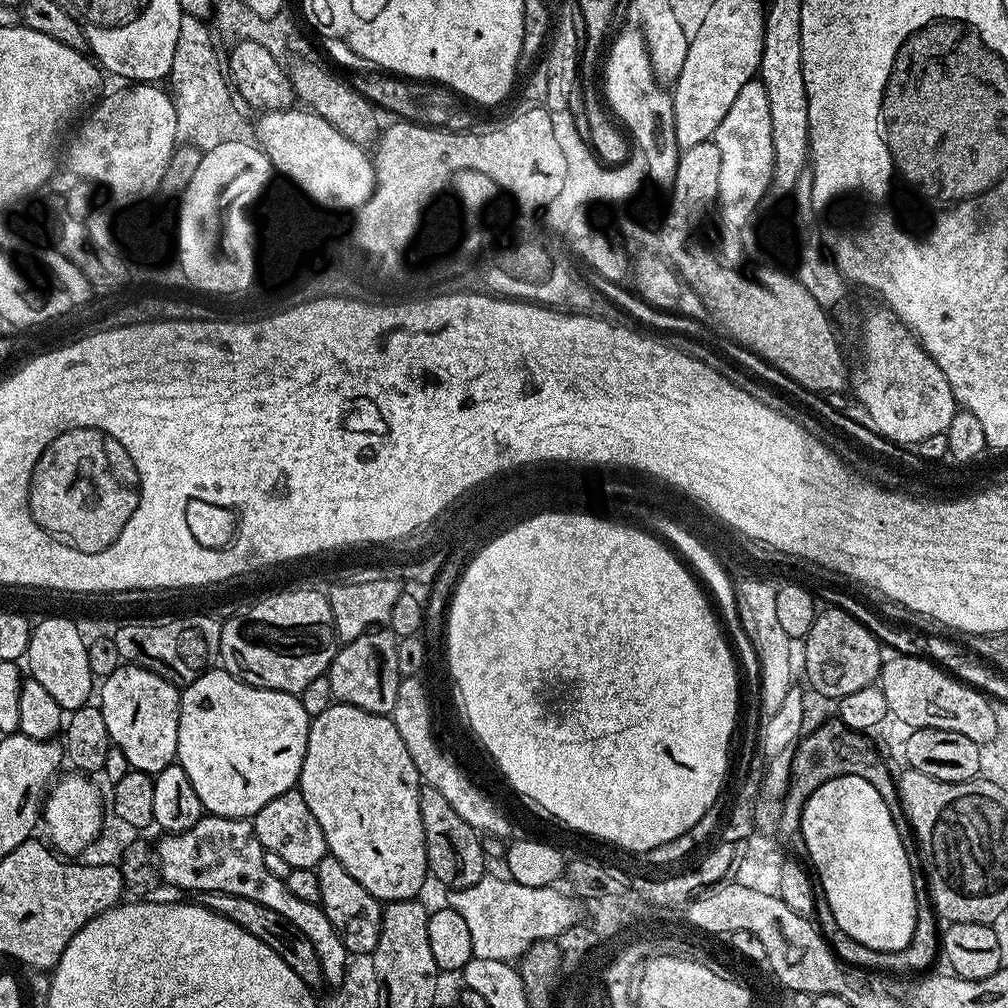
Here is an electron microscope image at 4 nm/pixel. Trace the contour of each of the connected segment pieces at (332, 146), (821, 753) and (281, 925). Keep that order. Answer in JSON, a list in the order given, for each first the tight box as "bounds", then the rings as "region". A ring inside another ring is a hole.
[{"bounds":[254,106,376,210],"region":[[[300,106],[259,113],[254,136],[267,153],[275,171],[289,176],[306,195],[324,208],[355,210],[372,197],[376,188],[376,170],[369,153],[344,137],[318,113]]]},{"bounds":[783,718,922,870],"region":[[[838,718],[826,719],[824,724],[805,735],[793,754],[788,796],[784,799],[783,823],[788,823],[792,830],[799,829],[800,814],[804,809],[804,803],[810,798],[810,794],[814,794],[814,790],[818,790],[818,786],[822,786],[839,776],[861,776],[866,778],[866,782],[870,782],[880,789],[882,798],[886,802],[886,810],[890,810],[890,818],[894,818],[894,826],[902,838],[902,846],[906,850],[910,866],[914,870],[919,869],[922,861],[917,855],[916,835],[912,829],[910,818],[906,818],[906,810],[902,810],[894,772],[888,769],[887,762],[880,757],[879,750],[868,739],[869,737],[865,733],[847,728]]]},{"bounds":[198,892,322,986],"region":[[[201,892],[198,896],[198,902],[203,908],[209,908],[211,912],[217,912],[222,918],[232,920],[246,934],[254,934],[258,942],[266,942],[294,974],[298,974],[304,979],[305,984],[309,986],[319,985],[322,981],[322,966],[318,962],[318,954],[314,951],[314,942],[294,926],[294,922],[289,922],[287,918],[282,918],[275,910],[270,910],[270,906],[262,906],[262,902],[250,902],[250,898],[242,898],[238,894],[226,894],[225,892]]]}]

